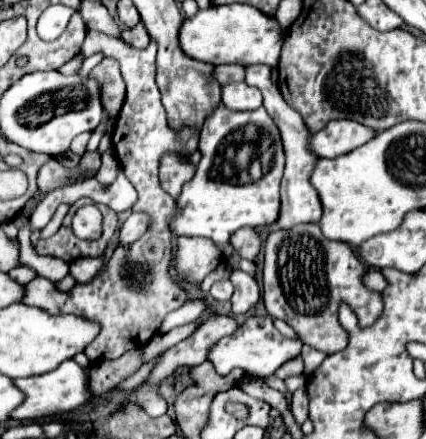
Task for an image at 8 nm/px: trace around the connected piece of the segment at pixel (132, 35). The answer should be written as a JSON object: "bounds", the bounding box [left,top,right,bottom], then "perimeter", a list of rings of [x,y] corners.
{"bounds":[122,22,150,48],"perimeter":[[[138,22],[134,28],[124,28],[122,30],[122,40],[132,44],[134,48],[146,48],[150,38],[148,38],[148,32],[144,30],[144,24]]]}

